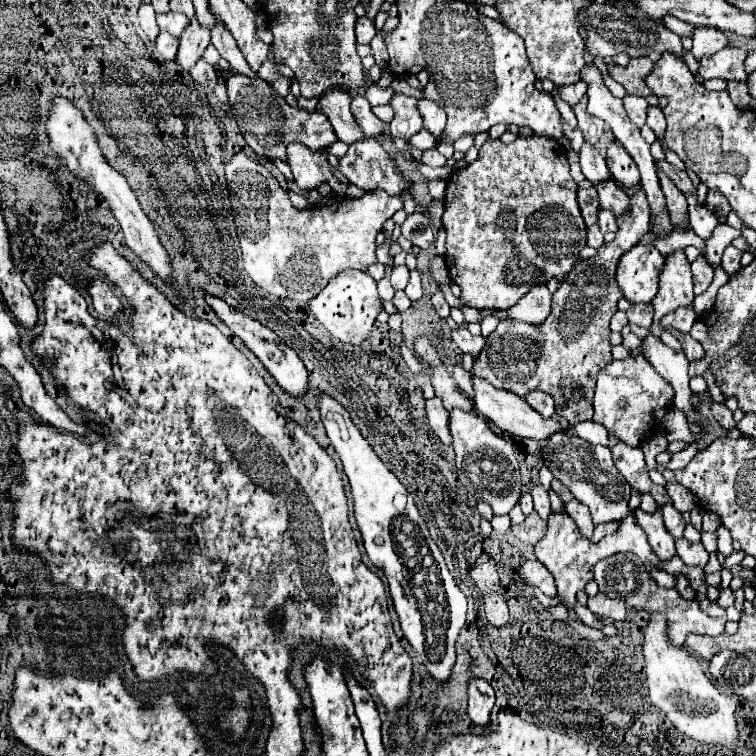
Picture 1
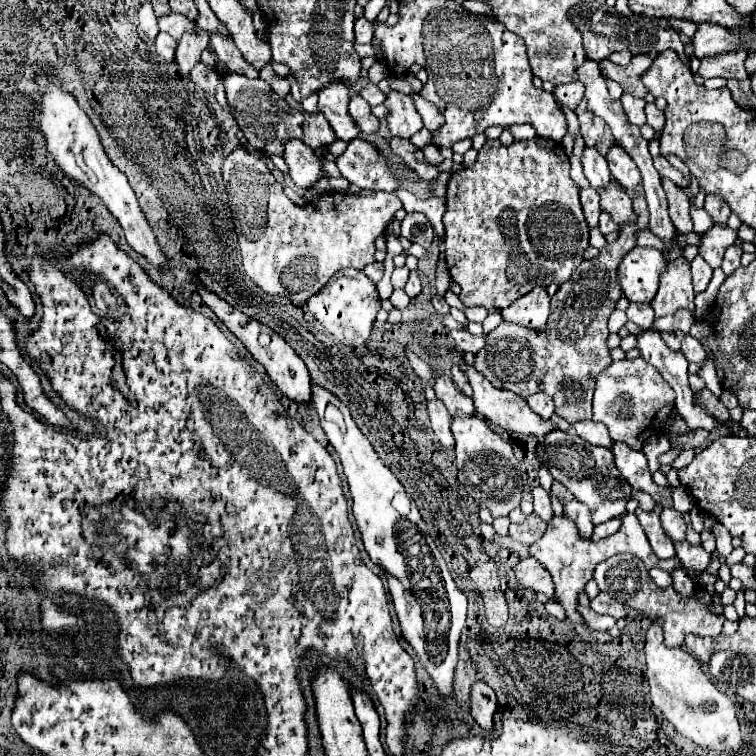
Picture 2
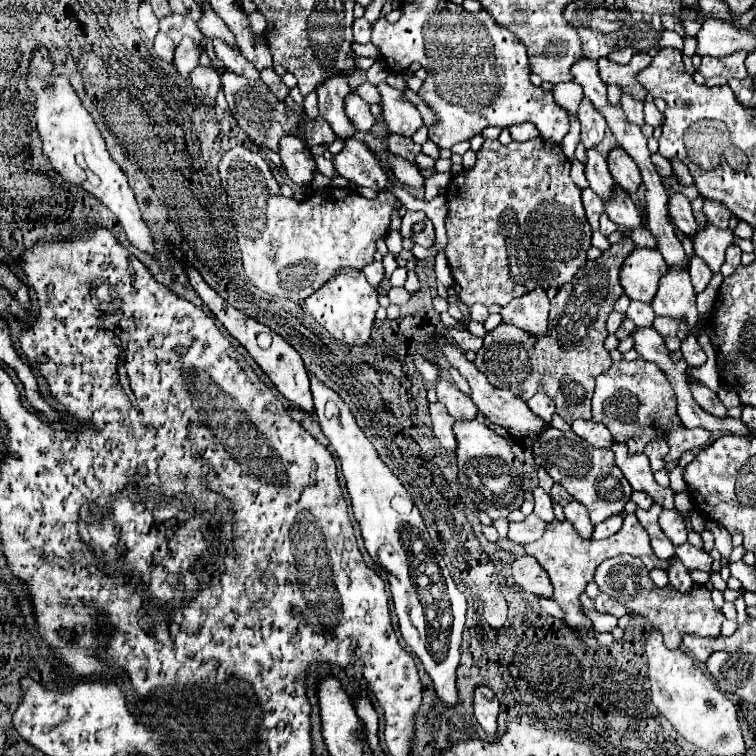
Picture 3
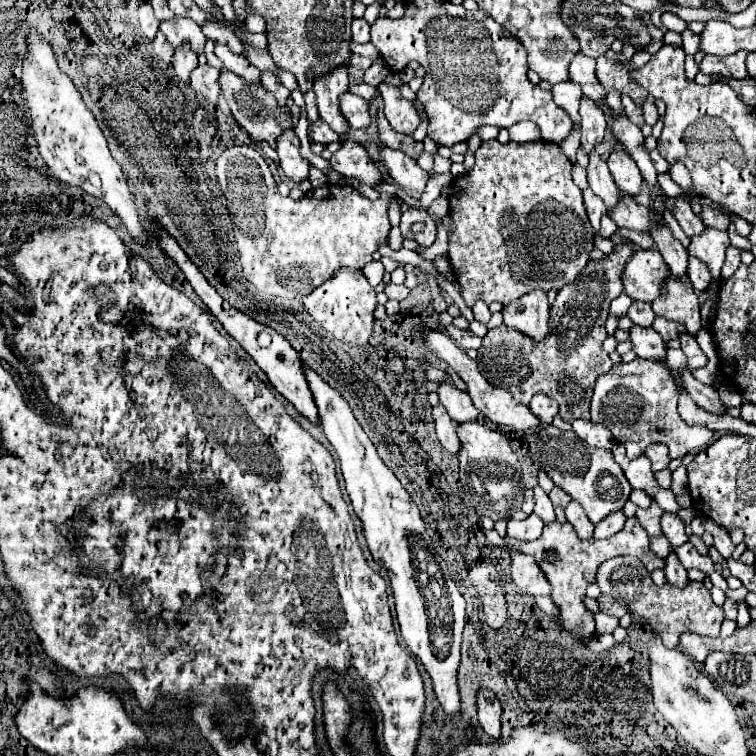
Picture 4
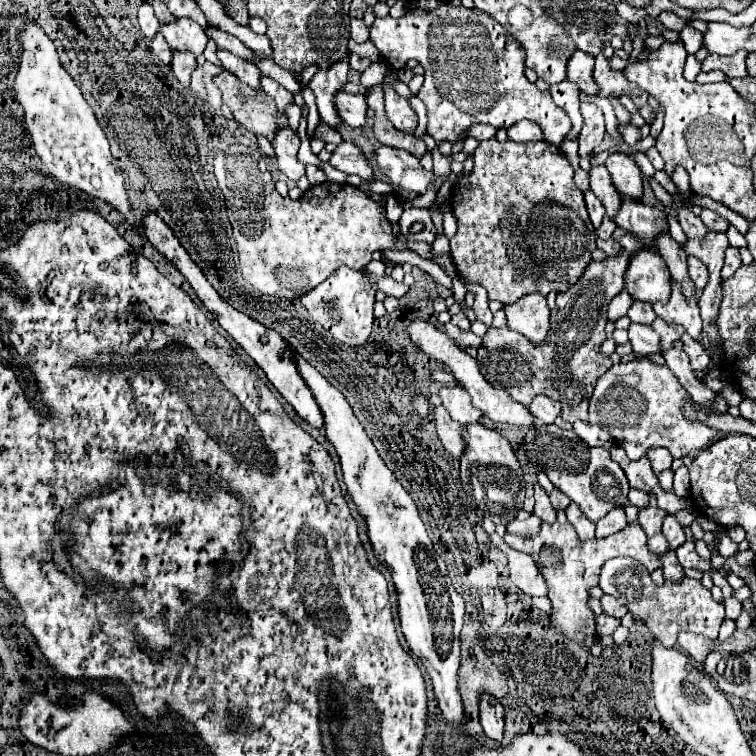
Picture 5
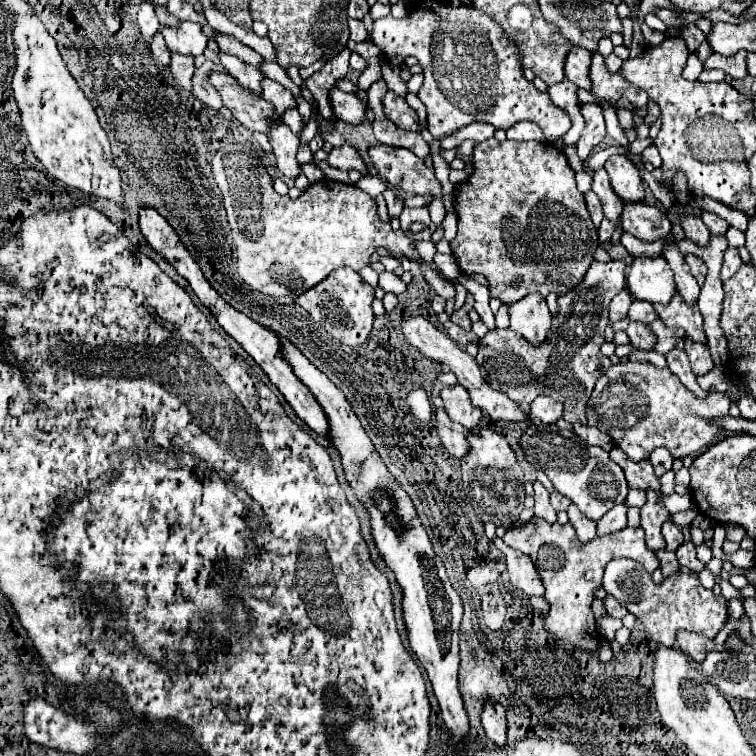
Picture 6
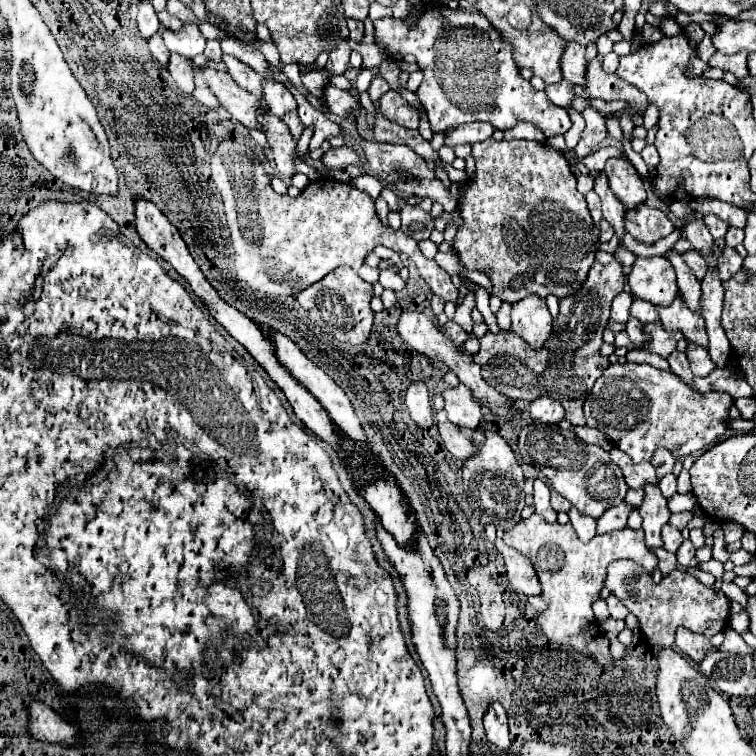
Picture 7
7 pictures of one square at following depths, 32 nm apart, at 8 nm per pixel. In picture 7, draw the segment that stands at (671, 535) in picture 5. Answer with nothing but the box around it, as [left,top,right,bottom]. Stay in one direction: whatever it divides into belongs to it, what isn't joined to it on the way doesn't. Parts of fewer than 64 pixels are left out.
[662,524,682,552]

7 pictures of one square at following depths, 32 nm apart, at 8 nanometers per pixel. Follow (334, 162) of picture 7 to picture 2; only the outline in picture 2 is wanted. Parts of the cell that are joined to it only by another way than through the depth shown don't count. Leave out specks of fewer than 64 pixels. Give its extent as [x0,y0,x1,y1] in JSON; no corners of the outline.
[336,140,398,192]

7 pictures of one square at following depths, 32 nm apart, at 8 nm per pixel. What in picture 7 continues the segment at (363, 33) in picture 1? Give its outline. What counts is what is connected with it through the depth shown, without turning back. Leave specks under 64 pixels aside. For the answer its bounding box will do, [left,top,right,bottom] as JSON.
[346,18,364,42]

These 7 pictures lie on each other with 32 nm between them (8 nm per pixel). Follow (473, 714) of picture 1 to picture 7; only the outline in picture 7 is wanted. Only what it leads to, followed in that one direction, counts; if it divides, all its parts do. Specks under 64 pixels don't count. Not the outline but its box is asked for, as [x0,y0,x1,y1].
[484,706,512,750]

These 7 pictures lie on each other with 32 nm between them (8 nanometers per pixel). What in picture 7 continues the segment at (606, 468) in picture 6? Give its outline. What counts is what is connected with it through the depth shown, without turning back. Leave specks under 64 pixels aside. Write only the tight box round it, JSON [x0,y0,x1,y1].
[518,420,628,518]

